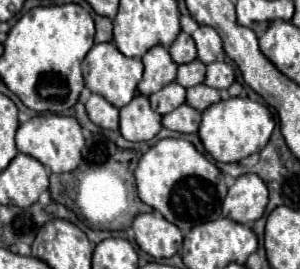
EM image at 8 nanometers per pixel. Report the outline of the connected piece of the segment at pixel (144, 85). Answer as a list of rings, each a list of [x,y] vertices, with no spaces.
[[[162,45],[152,47],[144,57],[144,77],[138,83],[138,91],[142,95],[152,95],[156,91],[160,91],[162,87],[166,87],[168,83],[172,83],[176,79],[176,69],[178,65],[172,61],[168,49],[164,49]]]

